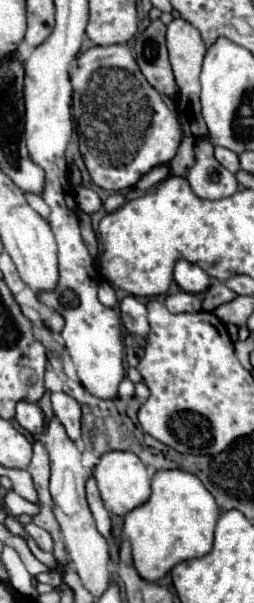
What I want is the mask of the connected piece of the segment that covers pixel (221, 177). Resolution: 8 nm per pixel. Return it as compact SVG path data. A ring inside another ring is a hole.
M200 139L194 147L196 163L190 167L186 181L192 191L202 199L224 199L238 191L236 175L224 169L216 157L212 157L214 147L210 147L208 139Z

